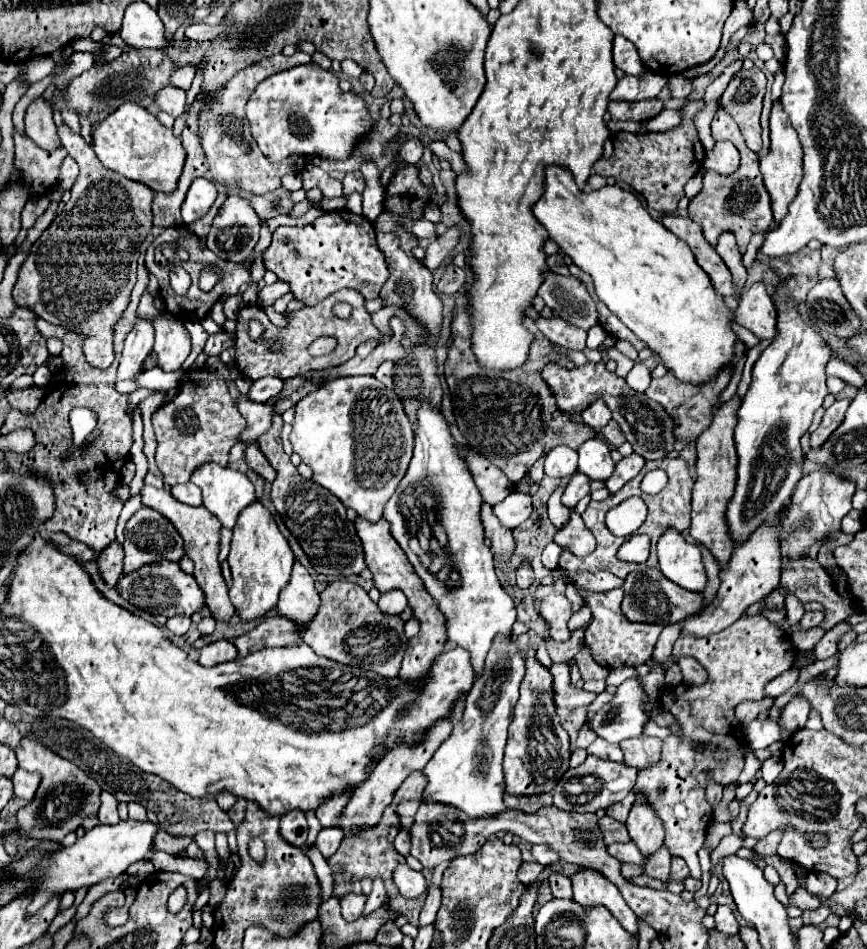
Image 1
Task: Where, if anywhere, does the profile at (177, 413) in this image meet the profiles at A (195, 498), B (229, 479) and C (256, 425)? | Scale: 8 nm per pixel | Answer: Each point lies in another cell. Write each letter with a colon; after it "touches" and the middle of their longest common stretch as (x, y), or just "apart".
A: touches (179, 483)
B: touches (206, 463)
C: touches (237, 409)

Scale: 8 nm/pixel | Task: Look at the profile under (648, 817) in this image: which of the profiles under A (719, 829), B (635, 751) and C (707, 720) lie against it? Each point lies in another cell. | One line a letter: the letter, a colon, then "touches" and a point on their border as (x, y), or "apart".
A: apart
B: apart
C: touches (660, 819)

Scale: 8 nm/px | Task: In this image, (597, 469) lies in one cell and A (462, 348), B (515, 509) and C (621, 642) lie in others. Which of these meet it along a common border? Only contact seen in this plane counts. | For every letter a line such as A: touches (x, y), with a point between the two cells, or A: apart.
A: touches (595, 438)
B: apart
C: apart

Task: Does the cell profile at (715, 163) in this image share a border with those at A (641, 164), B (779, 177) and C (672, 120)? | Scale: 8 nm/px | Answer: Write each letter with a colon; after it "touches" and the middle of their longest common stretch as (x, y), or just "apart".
A: touches (703, 158)
B: apart
C: apart

